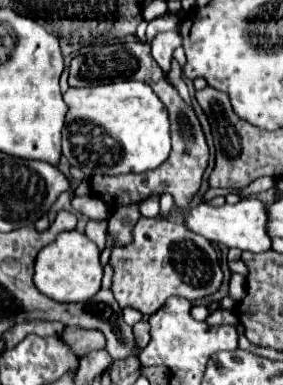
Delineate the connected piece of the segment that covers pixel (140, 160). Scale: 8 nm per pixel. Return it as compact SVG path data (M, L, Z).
M121 79L110 85L98 85L92 89L68 89L64 95L68 113L62 129L62 155L72 167L80 169L86 177L96 173L122 175L144 173L162 165L170 155L170 121L164 103L150 89L150 85L132 79Z

